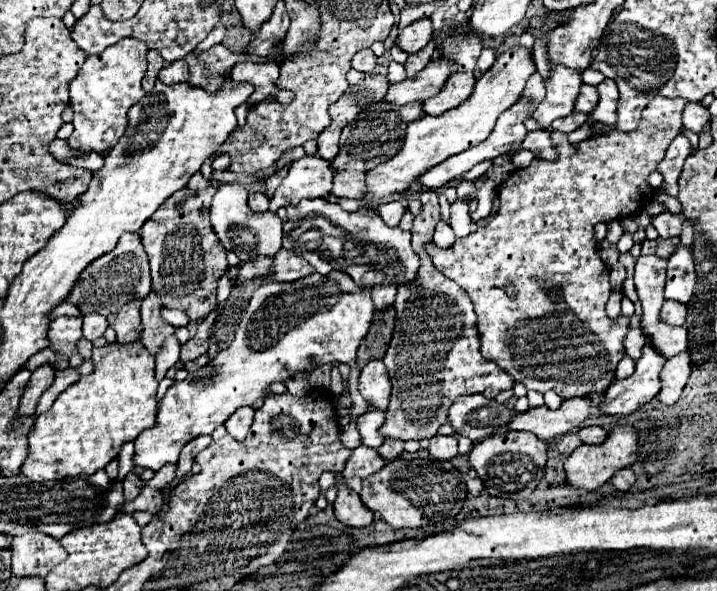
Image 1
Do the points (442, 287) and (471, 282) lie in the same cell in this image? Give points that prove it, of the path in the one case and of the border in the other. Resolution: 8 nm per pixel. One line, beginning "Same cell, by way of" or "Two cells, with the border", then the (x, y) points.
Two cells, with the border (427, 251), (431, 256), (433, 265), (445, 277), (458, 283), (469, 294), (478, 321)

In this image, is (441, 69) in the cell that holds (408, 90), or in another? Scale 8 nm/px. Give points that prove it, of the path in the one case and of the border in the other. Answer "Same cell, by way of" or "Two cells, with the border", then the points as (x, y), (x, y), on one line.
Same cell, by way of (423, 82)

